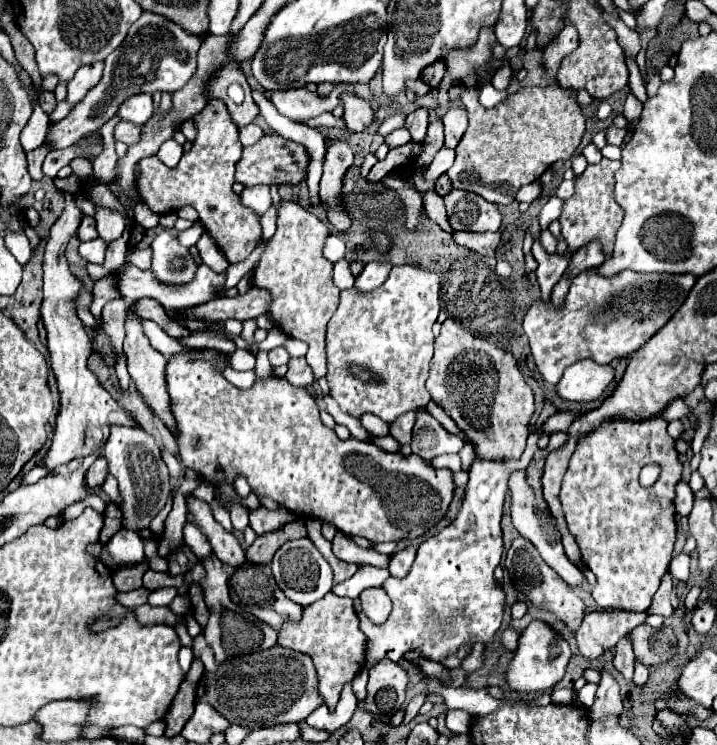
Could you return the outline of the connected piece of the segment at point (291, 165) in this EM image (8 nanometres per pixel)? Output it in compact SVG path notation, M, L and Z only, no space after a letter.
M265 134L257 144L247 146L243 150L243 158L237 162L235 180L245 186L255 184L299 184L307 176L307 152L303 146L293 140L285 140L283 136Z

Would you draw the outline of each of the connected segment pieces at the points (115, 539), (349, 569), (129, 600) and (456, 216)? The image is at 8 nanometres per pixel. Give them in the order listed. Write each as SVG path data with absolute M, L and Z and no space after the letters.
M121 529L117 532L107 544L101 546L101 562L117 570L119 566L125 564L139 564L143 562L143 539L138 533Z
M329 552L329 554L325 556L325 560L327 560L327 562L331 564L331 568L333 568L333 574L335 574L333 582L343 582L343 580L351 578L351 576L357 572L357 566L355 566L355 564L349 564L349 562L339 560L333 552Z
M145 587L130 591L130 592L118 592L117 600L126 607L135 607L146 604L148 602L148 595L150 591Z
M451 190L445 196L449 224L455 230L469 230L469 232L497 232L501 224L501 214L495 204L487 202L485 198L465 192L465 190Z

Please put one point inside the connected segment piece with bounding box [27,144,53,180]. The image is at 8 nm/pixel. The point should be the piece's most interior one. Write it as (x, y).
(35, 158)

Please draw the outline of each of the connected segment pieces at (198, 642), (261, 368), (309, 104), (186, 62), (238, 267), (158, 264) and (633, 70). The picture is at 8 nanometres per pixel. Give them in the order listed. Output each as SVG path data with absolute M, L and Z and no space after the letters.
M199 634L193 639L192 650L194 657L199 658L199 660L205 664L205 670L207 670L207 672L215 672L215 670L217 670L215 660L213 660L213 652L211 652L211 648L205 644L203 634Z
M257 352L257 368L255 368L255 372L257 372L259 376L269 376L269 374L273 374L271 364L269 364L269 358L267 358L267 352Z
M333 84L333 90L327 96L319 96L319 92L307 88L289 88L285 92L273 92L271 102L283 116L303 122L323 112L333 112L333 108L341 104L343 94L361 96L361 100L371 104L373 112L377 112L375 94L369 84Z
M143 12L141 18L129 28L127 38L123 40L121 48L117 52L111 52L105 58L105 70L103 78L97 86L93 86L87 96L71 110L71 114L57 124L49 128L47 142L53 144L53 148L67 148L73 142L77 142L83 134L99 130L107 120L111 120L117 114L117 108L133 94L153 94L153 92L177 92L187 84L187 80L193 76L197 62L197 50L201 40L197 36L187 34L177 24L167 20L165 16Z
M269 241L261 243L253 252L248 256L248 258L237 264L230 264L226 270L226 282L225 286L227 288L235 287L238 282L249 272L249 270L253 269L258 262L261 254L264 252L267 247Z
M161 232L153 240L153 274L161 282L169 284L181 284L189 282L197 270L197 264L193 262L189 250L179 244L179 240L169 234Z
M625 58L625 62L627 62L627 68L629 68L629 88L631 88L631 92L633 92L641 102L645 102L645 100L647 100L647 92L645 92L645 82L643 82L641 70L639 70L639 66L637 66L635 60Z

